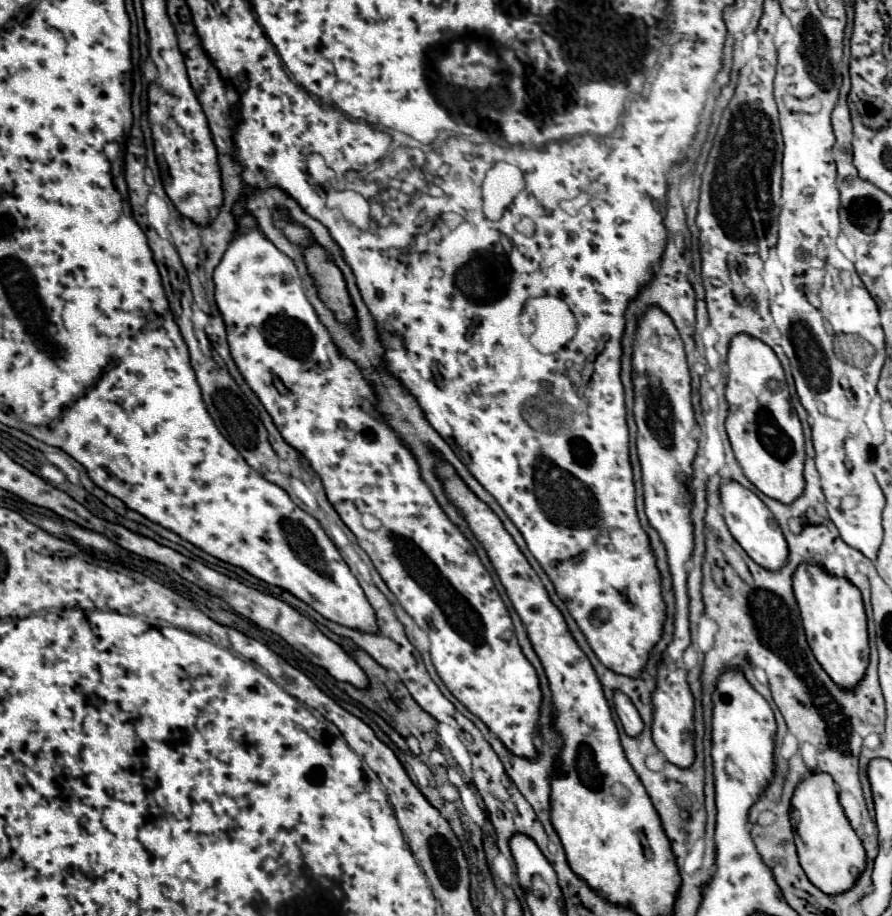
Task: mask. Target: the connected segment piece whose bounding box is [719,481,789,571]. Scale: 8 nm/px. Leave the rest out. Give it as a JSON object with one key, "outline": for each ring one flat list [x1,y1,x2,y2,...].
{"outline":[[725,481,721,483,721,505,723,505,723,517,731,531,731,535,737,539,737,543,747,551,747,555,759,563,765,569,777,571,787,563,787,541,783,533,779,531,779,523,775,523,775,517,771,511,767,511,767,505,749,489,745,489,737,481]]}

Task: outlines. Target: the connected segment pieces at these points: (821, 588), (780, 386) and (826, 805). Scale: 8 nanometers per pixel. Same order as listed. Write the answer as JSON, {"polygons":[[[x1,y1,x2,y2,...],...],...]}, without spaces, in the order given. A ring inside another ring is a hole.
{"polygons":[[[801,563,793,573,793,593,799,603,807,641,829,677,843,689,855,687,869,663,867,619,859,589,845,577,833,575,819,565]],[[739,333,731,339,727,367,729,377,725,385,725,397,729,403,729,415,725,427,733,453,747,479,759,491,781,503,793,503,805,487,805,441,801,421,791,407,783,367,767,343,747,333]],[[819,771,799,781,791,799,789,817,795,833,799,863,805,869,809,881,827,895,837,895,851,889,859,873,865,869,865,849,849,825,843,807,839,805,839,791,831,775]]]}

